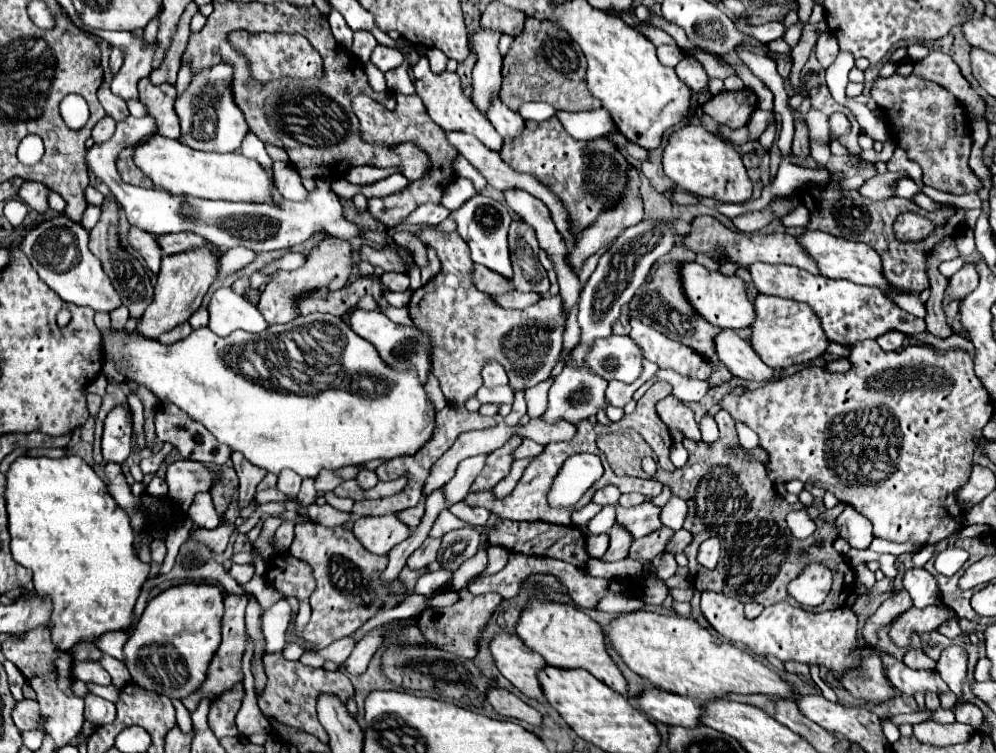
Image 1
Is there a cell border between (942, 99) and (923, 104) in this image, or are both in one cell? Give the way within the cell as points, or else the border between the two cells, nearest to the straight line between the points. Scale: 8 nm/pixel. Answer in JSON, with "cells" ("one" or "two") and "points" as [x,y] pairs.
{"cells":"one","points":[[932,97]]}

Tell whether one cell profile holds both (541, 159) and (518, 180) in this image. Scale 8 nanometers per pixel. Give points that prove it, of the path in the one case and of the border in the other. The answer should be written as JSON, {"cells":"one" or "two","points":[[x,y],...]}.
{"cells":"two","points":[[502,158],[508,164],[512,164],[513,169],[520,170],[521,173],[533,174],[541,183],[548,185],[550,189]]}

